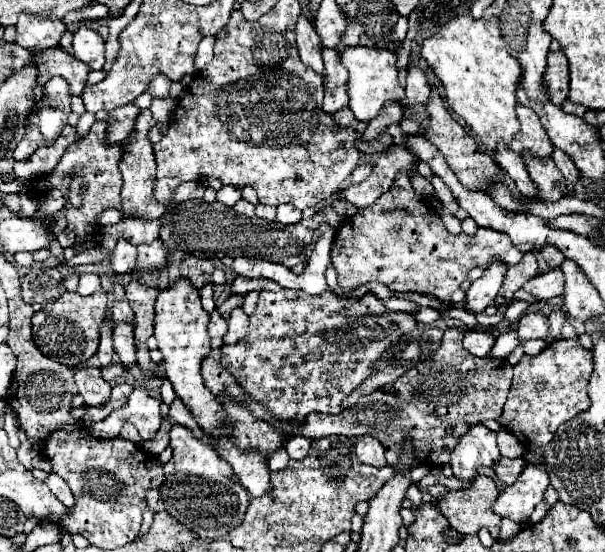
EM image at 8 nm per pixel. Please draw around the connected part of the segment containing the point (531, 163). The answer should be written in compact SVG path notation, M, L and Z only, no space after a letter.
M522 152L522 158L526 162L530 178L538 186L538 198L528 198L528 202L536 200L556 202L558 198L564 196L564 176L560 174L552 158L534 158L528 156L528 152Z

